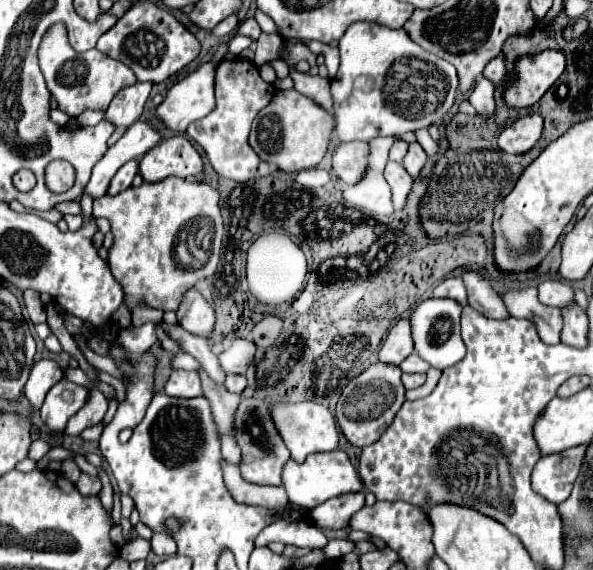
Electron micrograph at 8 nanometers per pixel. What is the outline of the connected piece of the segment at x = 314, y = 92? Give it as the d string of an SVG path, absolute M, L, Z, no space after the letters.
M290 65L290 77L294 81L294 89L312 97L318 105L332 111L332 97L330 97L330 79L314 77L310 73L300 73L296 65Z

